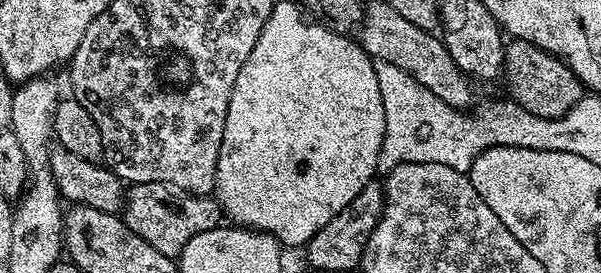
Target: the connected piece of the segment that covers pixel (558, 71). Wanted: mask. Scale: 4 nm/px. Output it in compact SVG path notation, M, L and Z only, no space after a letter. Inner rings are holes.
M516 38L510 39L505 45L503 80L509 83L508 95L512 103L539 118L559 118L567 114L567 110L571 110L571 106L575 106L583 95L581 79L561 57L552 56L547 50Z

